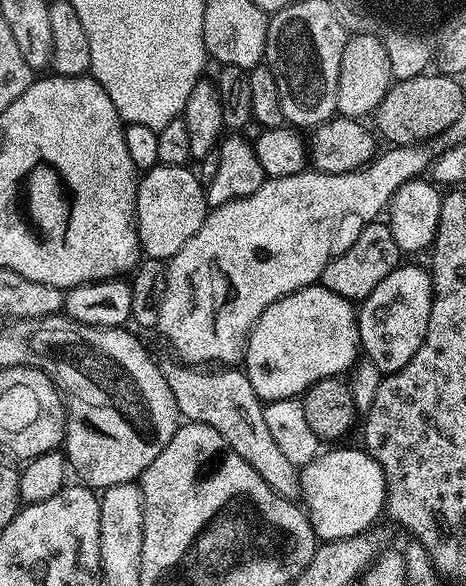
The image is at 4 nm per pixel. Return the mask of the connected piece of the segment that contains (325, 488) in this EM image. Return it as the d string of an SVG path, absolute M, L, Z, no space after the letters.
M357 448L322 451L311 463L300 469L301 494L309 506L307 515L322 541L368 533L377 515L386 511L387 493L381 464L375 462L368 452Z

